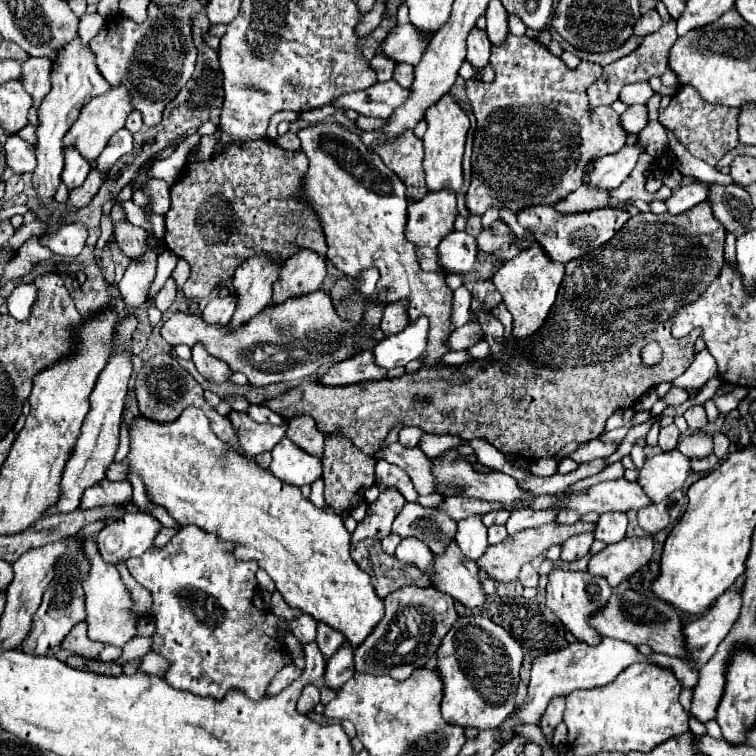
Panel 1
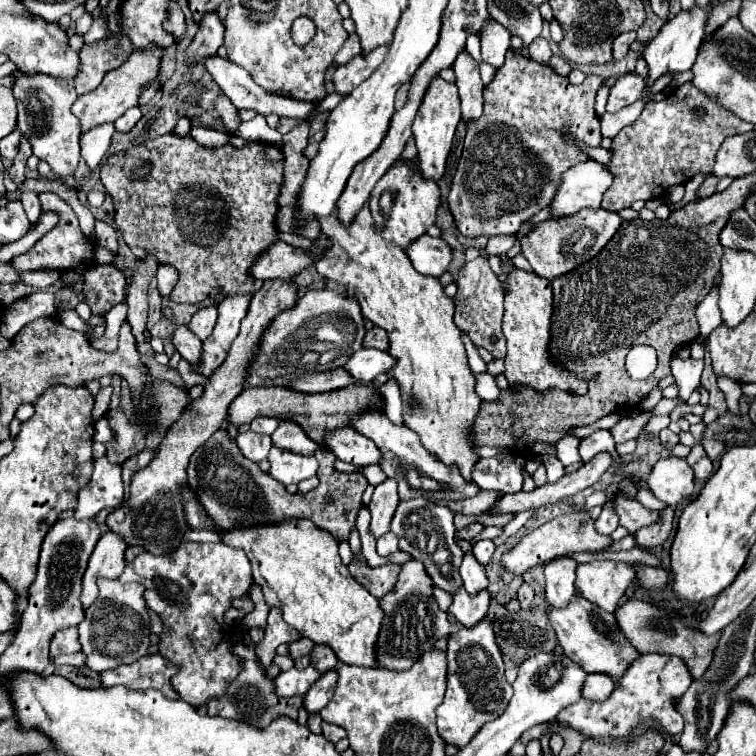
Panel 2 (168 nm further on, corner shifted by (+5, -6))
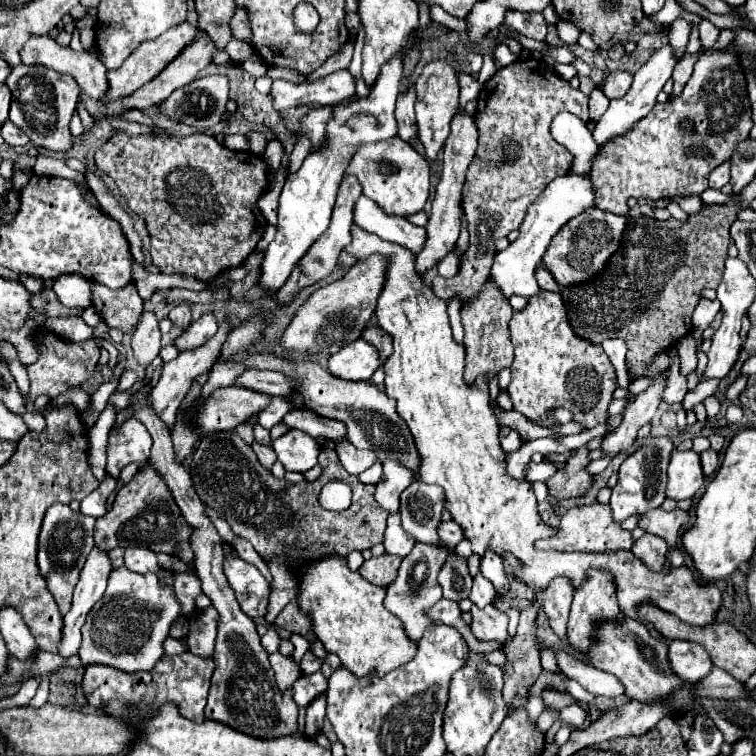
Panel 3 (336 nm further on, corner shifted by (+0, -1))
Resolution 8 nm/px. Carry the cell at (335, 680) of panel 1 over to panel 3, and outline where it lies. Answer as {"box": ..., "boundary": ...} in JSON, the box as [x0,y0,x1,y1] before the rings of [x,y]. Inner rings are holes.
{"box":[304,695,326,737],"boundary":[[[320,695],[306,707],[306,731],[304,731],[304,735],[314,737],[322,729],[324,717],[326,717],[326,697]]]}

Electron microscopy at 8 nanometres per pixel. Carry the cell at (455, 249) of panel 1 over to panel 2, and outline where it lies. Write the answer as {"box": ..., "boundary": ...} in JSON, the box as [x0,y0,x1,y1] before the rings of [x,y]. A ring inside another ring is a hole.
{"box":[405,234,451,276],"boundary":[[[423,234],[423,238],[417,238],[407,246],[405,254],[409,256],[411,264],[415,266],[417,272],[421,274],[431,274],[431,276],[441,276],[447,272],[449,262],[451,262],[451,248],[445,244],[443,238],[431,238]]]}

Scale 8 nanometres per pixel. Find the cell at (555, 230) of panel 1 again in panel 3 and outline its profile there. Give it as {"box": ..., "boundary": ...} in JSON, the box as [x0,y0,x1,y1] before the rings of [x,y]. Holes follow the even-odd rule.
{"box":[542,207,626,287],"boundary":[[[590,207],[572,221],[568,221],[556,233],[548,251],[542,257],[542,265],[552,273],[552,277],[560,287],[586,281],[594,277],[606,265],[608,257],[618,249],[624,225],[626,225],[626,217],[610,211],[602,211],[598,207]]]}

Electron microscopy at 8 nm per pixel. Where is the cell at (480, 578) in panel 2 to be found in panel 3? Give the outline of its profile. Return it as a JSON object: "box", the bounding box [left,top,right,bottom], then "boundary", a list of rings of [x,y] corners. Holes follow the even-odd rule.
{"box":[468,573,494,607],"boundary":[[[478,573],[474,577],[474,585],[472,585],[472,591],[470,591],[470,597],[468,597],[476,607],[484,607],[484,605],[490,605],[492,599],[494,599],[494,585],[492,581],[488,581],[482,573]]]}

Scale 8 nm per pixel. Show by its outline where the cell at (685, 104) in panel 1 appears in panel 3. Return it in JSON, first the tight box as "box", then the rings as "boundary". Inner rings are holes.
{"box":[592,47,752,217],"boundary":[[[730,47],[724,51],[716,51],[712,55],[700,55],[694,65],[694,73],[686,83],[680,95],[670,97],[666,103],[656,103],[654,109],[636,121],[632,129],[620,137],[614,137],[604,145],[598,153],[596,161],[592,161],[592,183],[596,189],[596,207],[604,211],[612,211],[616,215],[628,217],[628,199],[636,197],[650,197],[650,199],[664,199],[672,195],[700,195],[708,187],[708,173],[728,161],[730,153],[734,151],[736,143],[748,139],[752,129],[750,117],[750,101],[744,87],[744,73],[738,67],[738,61]]]}

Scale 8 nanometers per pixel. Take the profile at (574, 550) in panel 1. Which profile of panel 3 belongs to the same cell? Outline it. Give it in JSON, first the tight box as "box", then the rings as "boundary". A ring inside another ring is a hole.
{"box":[542,577,574,639],"boundary":[[[556,577],[548,585],[542,597],[542,609],[550,619],[550,627],[560,639],[566,637],[566,623],[568,623],[572,595],[574,595],[572,581],[568,577]]]}

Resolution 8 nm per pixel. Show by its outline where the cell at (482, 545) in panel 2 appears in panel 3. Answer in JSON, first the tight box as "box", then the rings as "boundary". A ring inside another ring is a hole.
{"box":[480,549,510,595],"boundary":[[[488,549],[480,561],[480,571],[486,579],[490,579],[496,587],[496,591],[500,591],[502,595],[508,593],[510,585],[504,577],[504,567],[502,567],[502,559],[498,557],[498,553],[492,553],[492,549]]]}

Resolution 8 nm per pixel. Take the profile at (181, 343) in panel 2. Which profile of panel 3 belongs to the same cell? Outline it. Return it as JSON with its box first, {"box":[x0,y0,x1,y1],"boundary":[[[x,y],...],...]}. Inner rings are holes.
{"box":[170,303,192,331],"boundary":[[[186,303],[176,305],[176,307],[170,311],[170,321],[172,321],[176,327],[180,327],[182,331],[186,331],[186,329],[190,327],[190,323],[192,323],[192,319],[190,319],[190,307],[188,307]]]}

